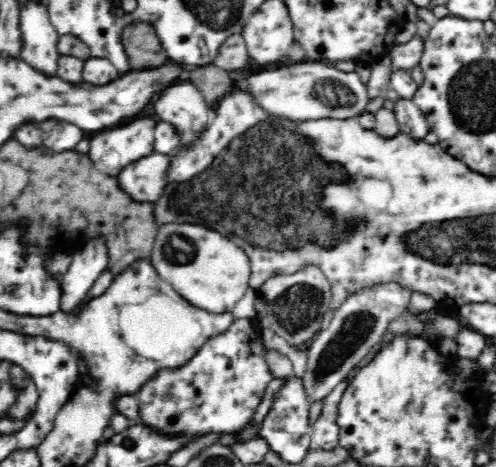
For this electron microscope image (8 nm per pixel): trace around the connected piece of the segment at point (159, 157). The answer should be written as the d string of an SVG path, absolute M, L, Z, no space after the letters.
M154 151L149 156L128 164L120 176L122 190L137 202L157 203L164 198L170 184L172 155Z

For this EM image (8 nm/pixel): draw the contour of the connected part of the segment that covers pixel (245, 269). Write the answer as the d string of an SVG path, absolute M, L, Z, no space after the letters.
M167 223L158 226L152 266L190 304L208 312L232 312L248 290L251 266L234 242L201 225Z

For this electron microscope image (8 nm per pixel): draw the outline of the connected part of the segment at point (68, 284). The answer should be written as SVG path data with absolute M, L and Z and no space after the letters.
M92 239L72 254L68 271L60 277L61 310L76 310L88 301L88 292L96 279L107 270L108 255L102 239Z

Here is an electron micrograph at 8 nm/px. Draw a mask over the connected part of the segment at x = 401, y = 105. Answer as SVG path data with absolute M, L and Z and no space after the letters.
M398 99L393 104L401 132L418 141L424 141L431 128L422 110L410 99Z

